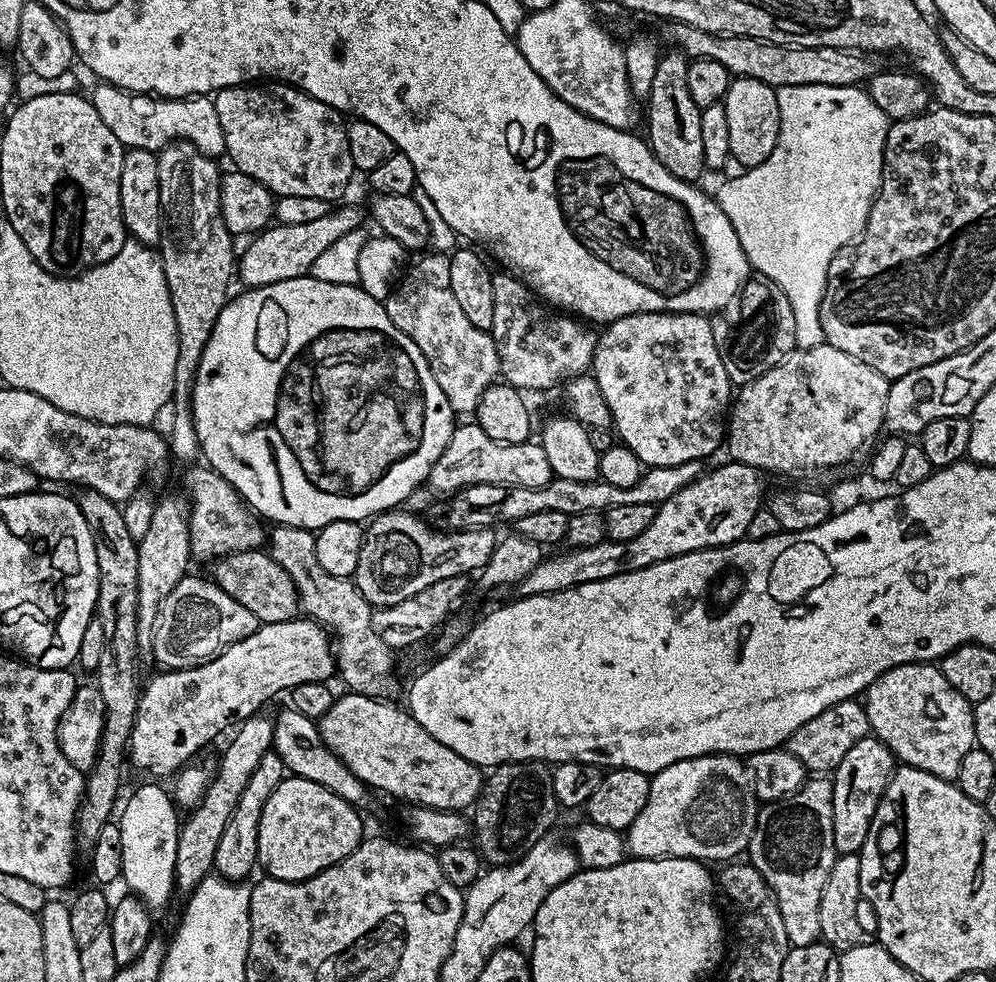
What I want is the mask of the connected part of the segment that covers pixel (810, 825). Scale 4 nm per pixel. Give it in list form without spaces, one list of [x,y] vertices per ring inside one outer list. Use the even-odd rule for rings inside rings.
[[[805,779],[797,792],[781,800],[769,800],[757,811],[754,834],[748,843],[746,856],[776,896],[778,910],[782,910],[782,922],[786,926],[786,938],[793,948],[810,946],[821,939],[822,922],[818,922],[818,906],[822,906],[822,890],[826,890],[826,878],[830,878],[830,866],[834,866],[837,855],[831,779]]]

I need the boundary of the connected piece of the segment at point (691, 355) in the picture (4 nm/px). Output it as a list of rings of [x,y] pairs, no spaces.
[[[639,312],[630,314],[626,318],[613,320],[597,335],[590,375],[597,380],[598,387],[602,390],[602,395],[612,415],[611,427],[619,443],[634,450],[634,454],[638,454],[638,458],[645,466],[650,468],[682,466],[682,462],[707,461],[711,452],[716,452],[719,448],[721,451],[726,440],[726,417],[729,415],[730,401],[734,396],[734,385],[726,374],[726,366],[722,366],[722,354],[718,354],[718,345],[714,343],[712,321],[707,315],[698,312]]]

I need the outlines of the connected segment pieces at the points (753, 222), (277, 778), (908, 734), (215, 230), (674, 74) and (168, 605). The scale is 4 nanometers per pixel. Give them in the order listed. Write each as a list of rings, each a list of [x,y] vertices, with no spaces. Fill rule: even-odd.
[[[782,86],[776,89],[778,98],[778,118],[780,129],[778,130],[778,142],[766,158],[758,166],[741,171],[741,176],[728,180],[720,188],[718,199],[720,208],[730,218],[730,226],[734,226],[734,234],[738,234],[738,242],[742,242],[742,250],[746,254],[751,271],[759,274],[763,279],[774,282],[782,294],[790,301],[790,310],[794,310],[794,338],[797,348],[813,348],[825,343],[822,330],[822,318],[820,317],[820,304],[824,301],[826,290],[826,278],[830,270],[830,262],[838,250],[842,250],[847,244],[853,243],[863,233],[868,215],[872,209],[872,203],[876,192],[880,189],[880,175],[884,169],[884,147],[886,146],[886,134],[888,133],[889,118],[874,106],[872,99],[868,97],[863,87],[839,88],[838,86]]]
[[[275,750],[262,754],[262,762],[258,762],[258,770],[250,774],[250,782],[246,782],[246,790],[242,790],[242,798],[238,798],[238,806],[234,814],[230,814],[230,822],[226,822],[226,830],[222,830],[222,839],[218,842],[218,850],[214,850],[213,869],[219,875],[237,882],[243,881],[258,864],[258,822],[262,822],[262,806],[270,799],[270,794],[278,790],[278,786],[286,775],[282,758]]]
[[[935,663],[903,664],[902,666],[894,666],[894,670],[886,670],[886,674],[879,676],[878,679],[871,684],[867,692],[863,693],[862,703],[868,715],[868,726],[871,735],[875,736],[877,740],[881,740],[885,746],[896,755],[896,759],[901,765],[917,768],[918,770],[926,770],[930,774],[934,774],[943,780],[955,781],[958,769],[962,767],[962,758],[966,758],[966,754],[970,754],[970,750],[977,747],[976,731],[974,730],[974,718],[976,717],[976,713],[973,705],[969,703],[958,690],[952,688],[950,682],[946,680]]]
[[[173,140],[160,149],[156,161],[158,190],[162,198],[158,255],[166,274],[170,302],[174,306],[174,322],[178,326],[178,362],[174,365],[170,405],[172,429],[166,432],[166,439],[171,459],[181,460],[188,466],[202,456],[192,417],[192,383],[196,381],[198,362],[202,362],[202,350],[206,350],[206,342],[210,342],[214,322],[218,322],[218,314],[222,314],[230,299],[228,287],[232,280],[234,284],[238,252],[232,249],[234,237],[220,213],[222,168],[216,165],[219,163],[185,140]]]
[[[668,50],[660,57],[654,70],[654,82],[646,101],[648,107],[648,132],[646,139],[652,153],[674,174],[689,182],[699,181],[699,176],[706,172],[702,158],[702,122],[700,109],[690,98],[690,86],[686,86],[686,70],[689,57],[679,50]]]
[[[189,574],[178,582],[178,586],[174,586],[174,590],[170,590],[170,594],[166,594],[160,604],[158,618],[154,622],[150,655],[164,670],[202,666],[218,658],[218,654],[234,646],[234,642],[250,638],[250,634],[254,634],[260,625],[254,614],[230,598],[211,579],[203,580],[200,576]]]

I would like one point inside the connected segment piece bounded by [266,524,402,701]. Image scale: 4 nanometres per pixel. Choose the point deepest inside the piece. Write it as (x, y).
(365, 662)

